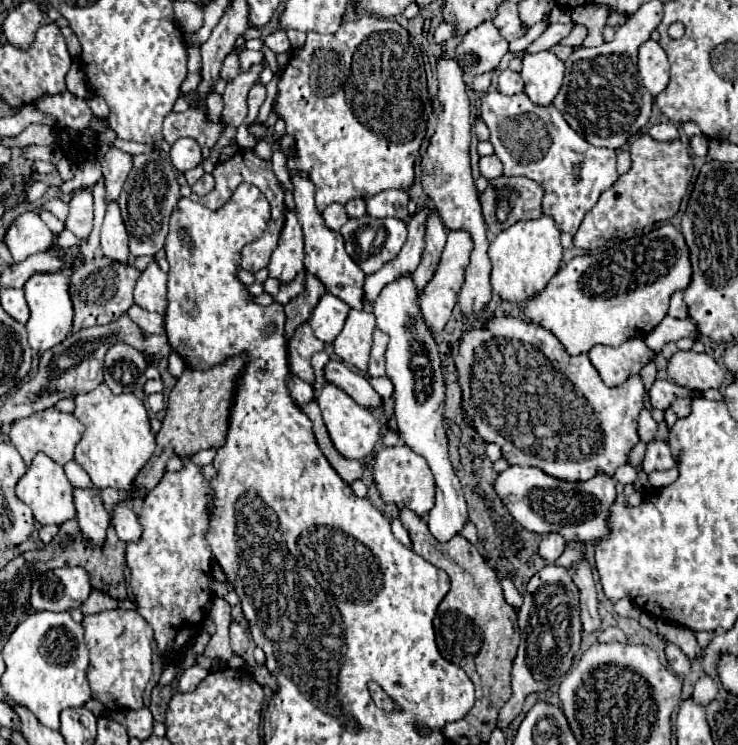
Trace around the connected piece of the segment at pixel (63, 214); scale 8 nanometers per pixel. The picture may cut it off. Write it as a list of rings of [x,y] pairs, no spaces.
[[[55,197],[55,199],[47,201],[47,203],[41,205],[37,211],[41,211],[41,209],[49,209],[55,217],[59,217],[59,221],[65,221],[65,219],[67,219],[67,213],[69,213],[69,205],[67,205],[67,201],[61,199],[61,197]]]

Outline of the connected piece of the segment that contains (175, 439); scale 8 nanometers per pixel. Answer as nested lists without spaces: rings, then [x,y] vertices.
[[[239,355],[239,357],[227,359],[225,363],[209,371],[193,371],[193,369],[183,371],[183,375],[177,379],[175,387],[169,393],[169,403],[167,403],[167,411],[163,417],[163,425],[159,433],[155,435],[157,449],[151,455],[151,459],[145,463],[145,467],[141,469],[139,477],[135,479],[135,489],[127,493],[127,499],[145,497],[159,483],[159,479],[165,473],[165,465],[173,455],[187,459],[201,449],[219,449],[221,443],[225,443],[229,407],[231,407],[235,385],[237,385],[237,379],[239,379],[239,373],[245,361],[247,357]]]

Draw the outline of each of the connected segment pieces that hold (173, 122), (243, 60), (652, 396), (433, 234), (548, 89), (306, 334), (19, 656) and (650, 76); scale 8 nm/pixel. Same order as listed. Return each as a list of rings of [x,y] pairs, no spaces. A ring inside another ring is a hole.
[[[187,109],[185,113],[169,113],[163,123],[163,137],[169,143],[175,143],[181,137],[193,137],[197,143],[217,143],[223,131],[221,123],[205,123],[207,111]]]
[[[249,49],[243,50],[239,55],[239,63],[241,65],[242,72],[247,71],[251,65],[259,63],[263,59],[264,55],[262,51],[253,51]]]
[[[657,379],[657,381],[653,383],[653,387],[649,389],[649,403],[651,403],[653,409],[665,411],[667,407],[671,407],[671,403],[673,403],[677,397],[693,397],[693,395],[695,395],[695,393],[693,393],[691,389],[681,387],[681,385],[677,385],[677,383],[669,381],[669,379],[665,379],[665,381]]]
[[[433,213],[429,217],[429,223],[427,223],[427,245],[425,245],[421,263],[413,271],[413,281],[415,281],[419,291],[423,291],[425,285],[435,275],[439,259],[441,259],[441,253],[443,253],[443,247],[445,247],[445,241],[447,241],[447,229],[443,227],[439,215]]]
[[[541,51],[533,55],[525,55],[521,77],[525,83],[523,93],[535,105],[553,103],[555,95],[561,89],[565,75],[565,65],[551,51]]]
[[[303,323],[295,329],[293,337],[289,339],[289,367],[291,373],[299,379],[313,383],[313,367],[311,367],[311,355],[323,351],[323,341],[319,341],[313,335],[313,329],[309,323]]]
[[[39,611],[27,615],[11,633],[1,653],[7,667],[1,685],[7,697],[17,705],[27,707],[49,729],[59,729],[59,713],[63,709],[83,707],[91,699],[87,683],[89,651],[83,639],[83,627],[81,623],[75,623],[69,613]]]
[[[649,39],[639,47],[639,75],[643,79],[643,87],[655,97],[669,83],[669,61],[663,47]]]

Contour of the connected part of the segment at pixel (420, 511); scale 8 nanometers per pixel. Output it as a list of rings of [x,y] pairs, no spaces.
[[[403,443],[397,447],[383,447],[375,457],[373,475],[379,487],[379,493],[385,503],[395,503],[399,507],[409,507],[417,515],[425,517],[429,507],[433,507],[433,475],[421,455],[405,447]]]

